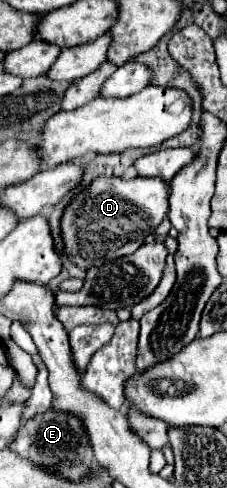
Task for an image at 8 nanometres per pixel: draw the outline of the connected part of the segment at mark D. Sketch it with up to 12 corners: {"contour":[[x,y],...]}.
{"contour":[[100,176],[60,218],[82,270],[138,250],[168,182]]}

